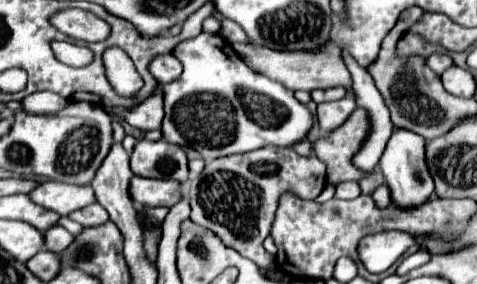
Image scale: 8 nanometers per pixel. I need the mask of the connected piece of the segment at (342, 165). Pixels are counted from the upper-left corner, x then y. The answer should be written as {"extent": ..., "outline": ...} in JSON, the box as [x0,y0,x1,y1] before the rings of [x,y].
{"extent":[314,108,369,184],"outline":[[[356,108],[346,120],[346,126],[340,126],[334,134],[314,142],[314,154],[326,164],[330,184],[340,184],[344,180],[360,182],[368,176],[368,172],[362,172],[352,164],[352,156],[364,144],[369,130],[367,112]]]}

